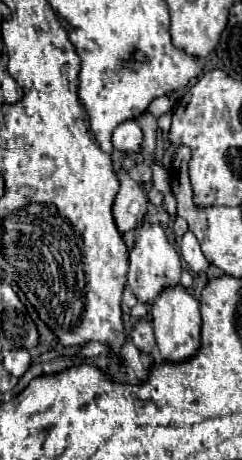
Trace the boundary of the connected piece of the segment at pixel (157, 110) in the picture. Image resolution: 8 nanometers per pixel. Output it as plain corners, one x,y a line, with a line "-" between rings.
159,97
159,99
155,99
155,101
149,105
149,109
147,109
147,111
159,119
161,115
169,113
169,111
171,111
171,107
173,107
173,105
171,105
169,97

